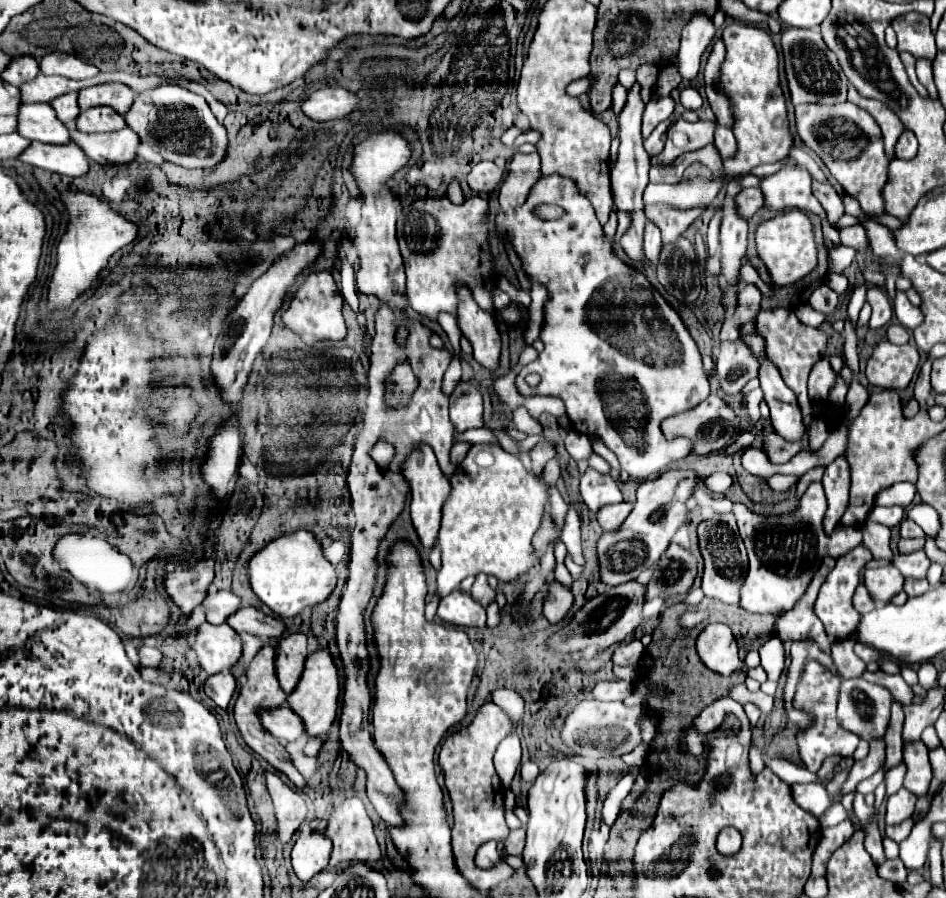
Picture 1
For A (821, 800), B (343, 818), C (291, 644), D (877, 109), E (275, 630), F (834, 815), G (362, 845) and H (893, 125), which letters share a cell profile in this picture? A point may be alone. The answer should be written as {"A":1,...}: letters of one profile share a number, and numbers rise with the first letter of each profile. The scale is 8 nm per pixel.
{"A":1,"B":2,"C":3,"D":4,"E":5,"F":6,"G":2,"H":4}

